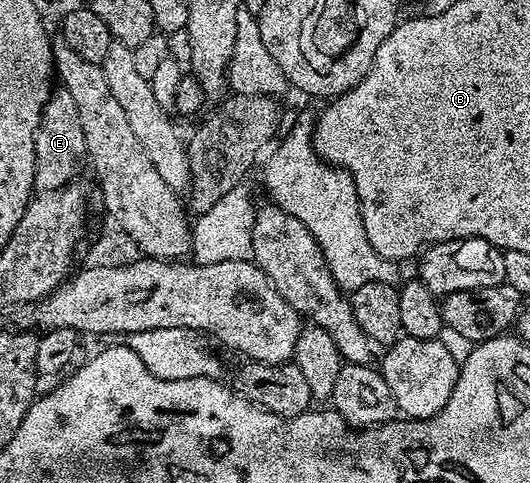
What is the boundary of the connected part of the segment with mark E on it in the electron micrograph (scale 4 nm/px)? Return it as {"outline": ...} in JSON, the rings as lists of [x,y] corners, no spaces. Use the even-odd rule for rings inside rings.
{"outline":[[[62,89],[52,90],[35,134],[35,191],[46,193],[72,186],[79,166],[82,163],[84,166],[86,159],[85,132],[81,129],[81,117],[77,114],[73,96]]]}

